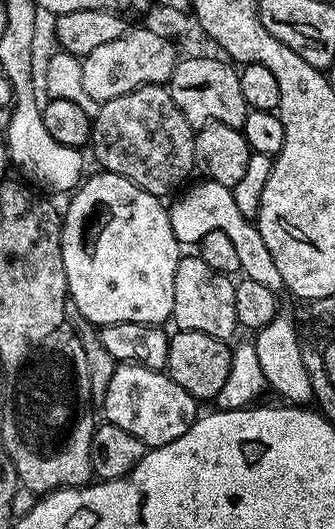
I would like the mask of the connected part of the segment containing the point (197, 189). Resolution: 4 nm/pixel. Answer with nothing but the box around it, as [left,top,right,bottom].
[168,179,284,293]

